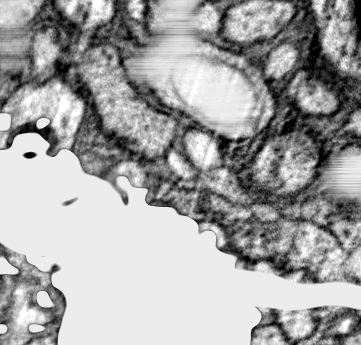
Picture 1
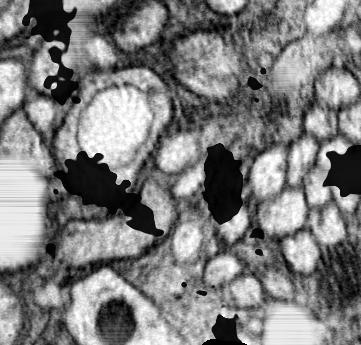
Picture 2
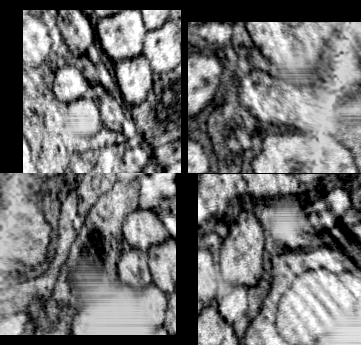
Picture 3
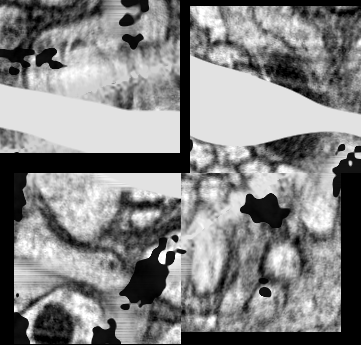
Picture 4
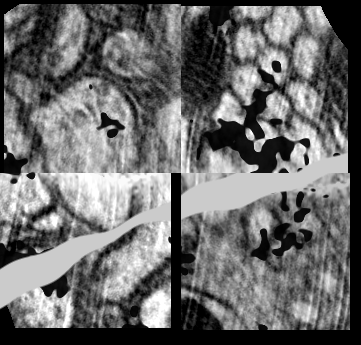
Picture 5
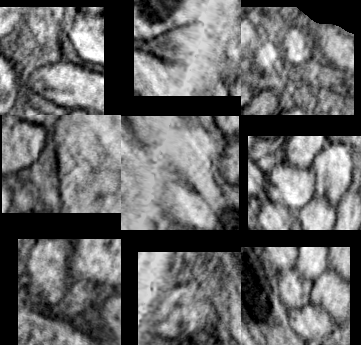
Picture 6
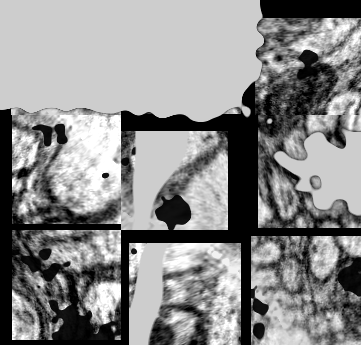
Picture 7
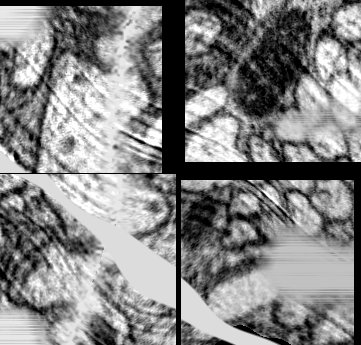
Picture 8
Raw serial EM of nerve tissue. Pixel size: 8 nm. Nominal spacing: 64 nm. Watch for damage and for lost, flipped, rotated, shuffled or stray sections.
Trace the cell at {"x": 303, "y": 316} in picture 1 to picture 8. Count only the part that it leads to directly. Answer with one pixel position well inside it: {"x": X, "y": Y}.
{"x": 352, "y": 22}

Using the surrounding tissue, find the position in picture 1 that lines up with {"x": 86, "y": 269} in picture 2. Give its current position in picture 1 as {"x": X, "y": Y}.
{"x": 77, "y": 83}

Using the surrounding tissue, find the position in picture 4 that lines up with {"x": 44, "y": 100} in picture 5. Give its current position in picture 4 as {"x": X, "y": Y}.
{"x": 102, "y": 5}

